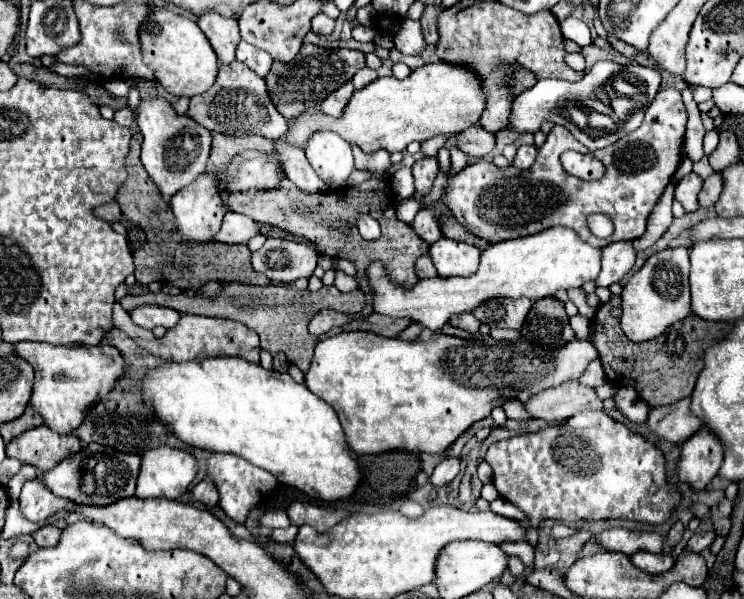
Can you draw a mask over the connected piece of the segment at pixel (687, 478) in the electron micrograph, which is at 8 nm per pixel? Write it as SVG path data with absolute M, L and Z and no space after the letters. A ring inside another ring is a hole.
M701 428L685 444L681 444L681 456L677 462L677 478L689 484L693 490L705 490L721 468L721 444L717 444L711 432Z

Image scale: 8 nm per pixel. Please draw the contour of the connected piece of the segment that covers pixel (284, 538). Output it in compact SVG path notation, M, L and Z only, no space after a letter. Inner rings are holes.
M289 526L287 530L273 530L271 538L273 538L275 542L293 542L295 536L297 536L297 532L299 532L297 526Z

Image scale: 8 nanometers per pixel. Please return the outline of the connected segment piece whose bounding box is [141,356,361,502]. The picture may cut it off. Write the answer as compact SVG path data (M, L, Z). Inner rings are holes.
M213 356L189 362L165 360L161 366L145 370L141 382L143 396L151 402L155 416L167 426L167 432L193 448L243 456L251 464L269 470L281 484L299 488L311 498L325 502L351 496L361 478L335 410L305 384L297 384L289 374L265 370L261 364L247 362L239 356Z

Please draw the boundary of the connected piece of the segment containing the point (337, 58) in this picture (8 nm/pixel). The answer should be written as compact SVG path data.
M303 44L297 58L289 64L273 62L269 74L267 74L267 90L271 96L271 102L275 108L285 116L293 118L301 112L317 106L329 92L337 90L341 84L353 78L353 74L365 66L363 52L357 50L327 50L313 44Z

